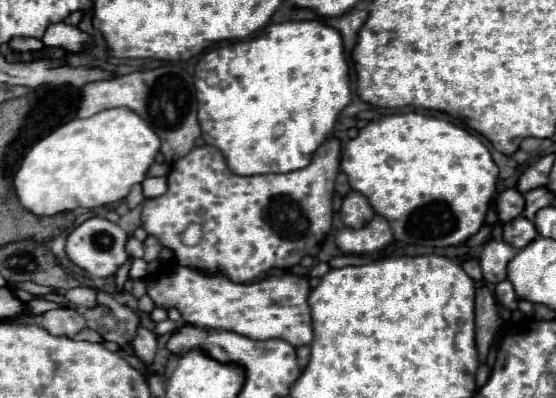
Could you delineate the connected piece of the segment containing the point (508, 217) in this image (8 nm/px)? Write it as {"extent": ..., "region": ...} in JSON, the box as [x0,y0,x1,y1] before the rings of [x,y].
{"extent":[498,189,524,223],"region":[[[506,189],[498,195],[498,221],[508,223],[524,211],[524,195],[518,189]]]}

